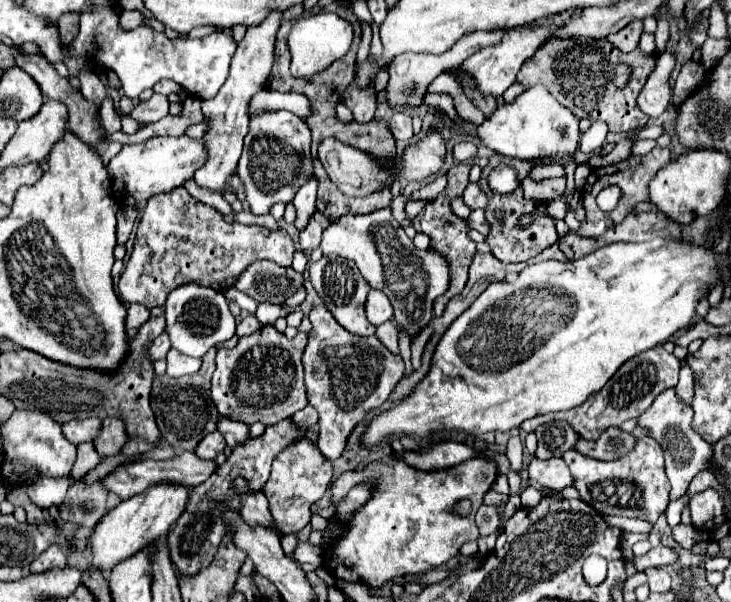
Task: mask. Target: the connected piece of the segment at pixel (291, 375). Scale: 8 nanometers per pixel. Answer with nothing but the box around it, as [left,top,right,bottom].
[211,326,307,426]

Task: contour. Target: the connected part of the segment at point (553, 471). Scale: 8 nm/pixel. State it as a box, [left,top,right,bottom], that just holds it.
[527,458,573,490]

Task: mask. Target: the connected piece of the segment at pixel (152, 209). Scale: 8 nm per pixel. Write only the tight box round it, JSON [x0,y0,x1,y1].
[117,188,295,308]

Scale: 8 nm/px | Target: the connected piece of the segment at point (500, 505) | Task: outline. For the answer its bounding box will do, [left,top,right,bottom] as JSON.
[485,490,509,534]

